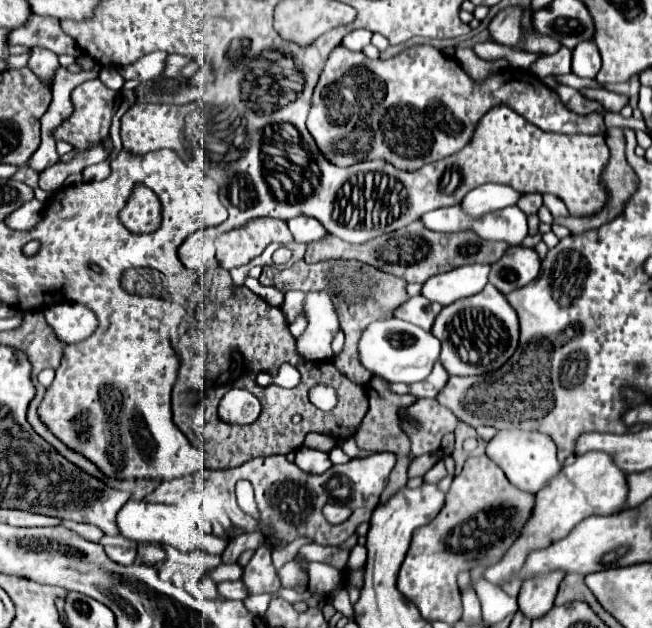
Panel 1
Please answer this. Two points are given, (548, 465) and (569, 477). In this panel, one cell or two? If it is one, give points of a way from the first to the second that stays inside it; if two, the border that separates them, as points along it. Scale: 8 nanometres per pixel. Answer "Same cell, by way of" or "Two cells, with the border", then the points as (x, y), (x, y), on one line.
Two cells, with the border (535, 495), (539, 491), (542, 491), (542, 488), (545, 488), (548, 484), (550, 484), (550, 482), (562, 471), (563, 466)

